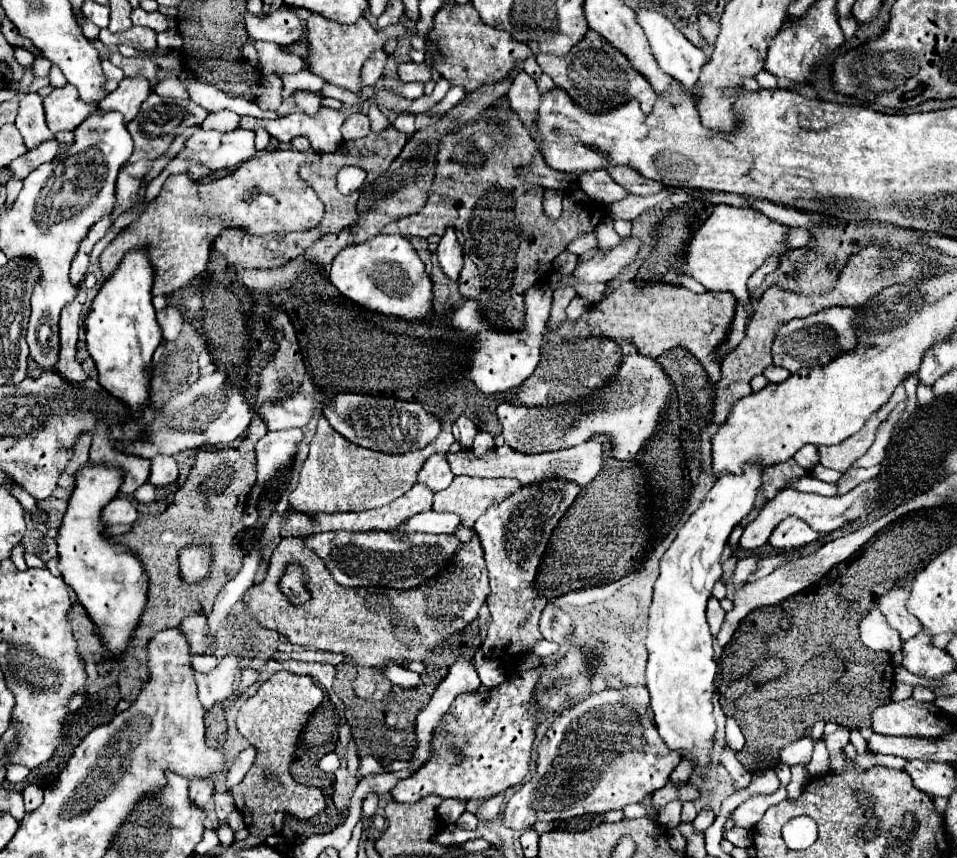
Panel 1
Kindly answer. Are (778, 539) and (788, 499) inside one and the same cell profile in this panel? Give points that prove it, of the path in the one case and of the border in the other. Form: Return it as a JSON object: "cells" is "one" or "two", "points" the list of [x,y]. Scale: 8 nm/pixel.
{"cells":"two","points":[[768,543],[775,526],[788,517],[800,518],[820,535]]}

